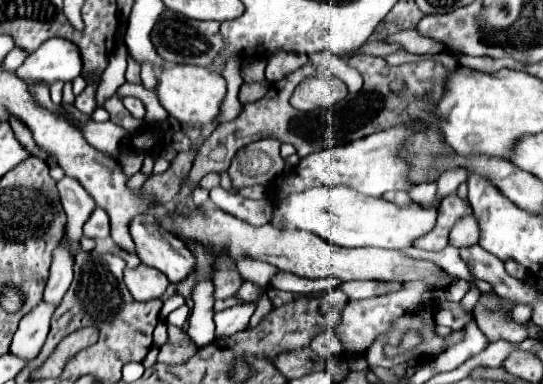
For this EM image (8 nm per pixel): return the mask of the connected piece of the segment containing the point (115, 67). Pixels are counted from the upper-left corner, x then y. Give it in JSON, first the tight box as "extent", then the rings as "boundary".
{"extent":[96,44,128,104],"boundary":[[[118,44],[116,46],[116,52],[112,52],[112,56],[108,58],[108,66],[104,70],[104,76],[100,78],[100,86],[98,86],[98,94],[96,94],[98,104],[102,104],[106,98],[114,96],[116,90],[126,82],[126,54],[128,54],[126,46],[124,44]]]}

